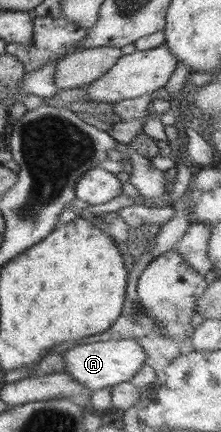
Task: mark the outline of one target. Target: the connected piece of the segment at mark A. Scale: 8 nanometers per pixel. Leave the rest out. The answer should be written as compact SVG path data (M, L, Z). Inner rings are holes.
M134 338L78 344L67 351L64 350L62 355L65 362L64 371L73 380L81 382L92 391L128 382L148 360L144 349Z

